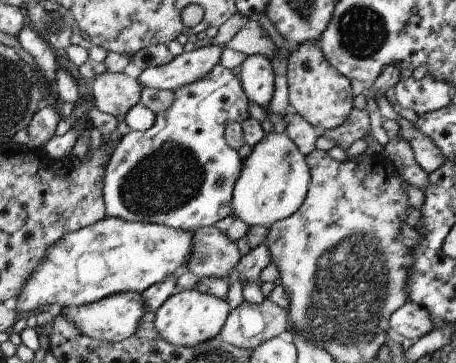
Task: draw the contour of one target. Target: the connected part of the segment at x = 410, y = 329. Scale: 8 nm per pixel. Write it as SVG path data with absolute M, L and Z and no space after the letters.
M412 301L399 307L389 319L391 334L401 340L405 337L419 340L435 329L430 312Z

